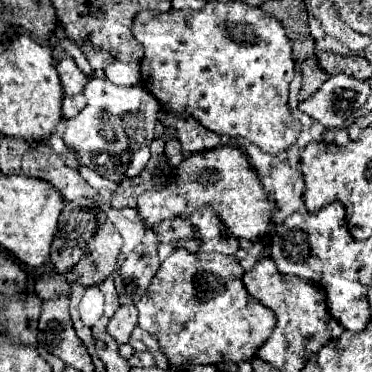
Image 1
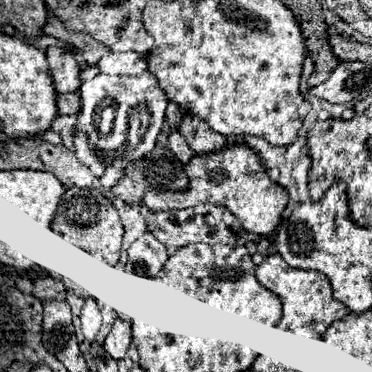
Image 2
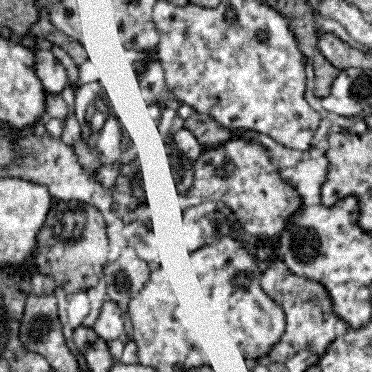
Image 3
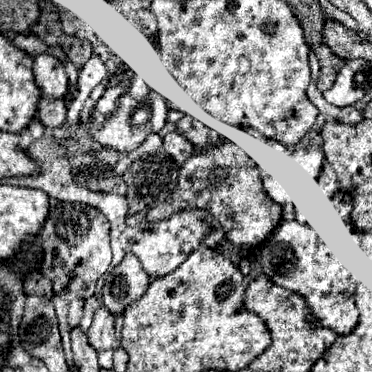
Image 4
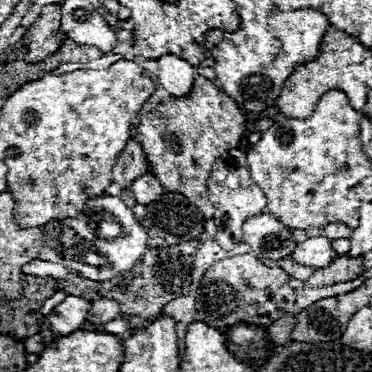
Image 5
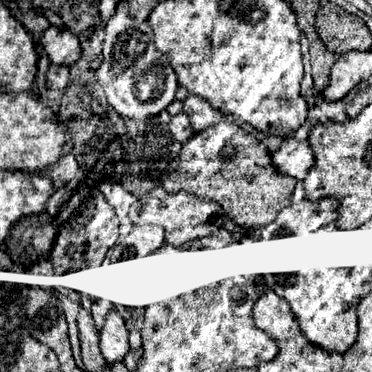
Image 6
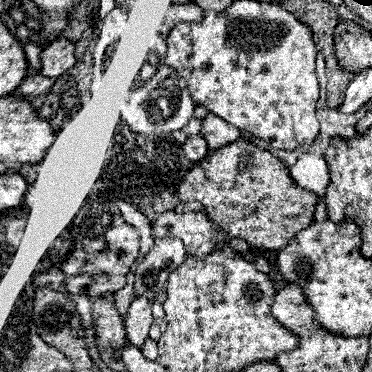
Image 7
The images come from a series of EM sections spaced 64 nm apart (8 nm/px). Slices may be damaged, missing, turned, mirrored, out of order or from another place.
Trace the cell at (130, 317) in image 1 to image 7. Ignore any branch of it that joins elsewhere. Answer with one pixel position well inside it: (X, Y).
(140, 320)

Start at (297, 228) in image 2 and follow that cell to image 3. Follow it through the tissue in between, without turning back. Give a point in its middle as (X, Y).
(326, 244)

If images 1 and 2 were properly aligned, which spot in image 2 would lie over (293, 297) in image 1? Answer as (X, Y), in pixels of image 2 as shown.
(298, 285)

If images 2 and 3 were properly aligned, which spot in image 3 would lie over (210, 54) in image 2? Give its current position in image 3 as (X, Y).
(215, 61)

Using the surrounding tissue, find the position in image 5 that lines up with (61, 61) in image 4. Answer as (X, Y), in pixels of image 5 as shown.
(55, 303)

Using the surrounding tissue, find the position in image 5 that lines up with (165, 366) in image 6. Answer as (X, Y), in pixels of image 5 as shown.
(334, 200)

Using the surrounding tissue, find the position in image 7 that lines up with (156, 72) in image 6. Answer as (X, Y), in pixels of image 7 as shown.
(168, 94)

